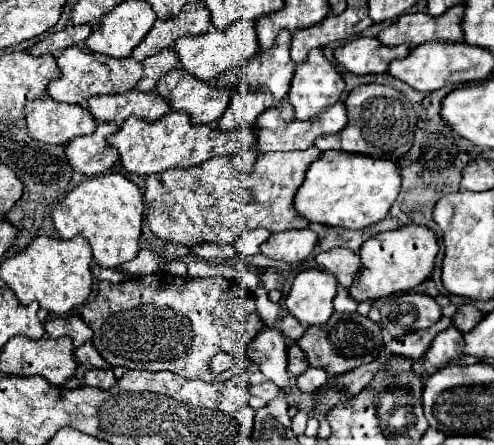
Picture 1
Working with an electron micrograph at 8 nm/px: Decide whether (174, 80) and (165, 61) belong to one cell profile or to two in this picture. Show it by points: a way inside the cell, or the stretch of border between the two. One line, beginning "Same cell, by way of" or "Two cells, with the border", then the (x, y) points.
Two cells, with the border (155, 91), (159, 79), (163, 75), (166, 75), (167, 71), (172, 71), (173, 69), (180, 68)

